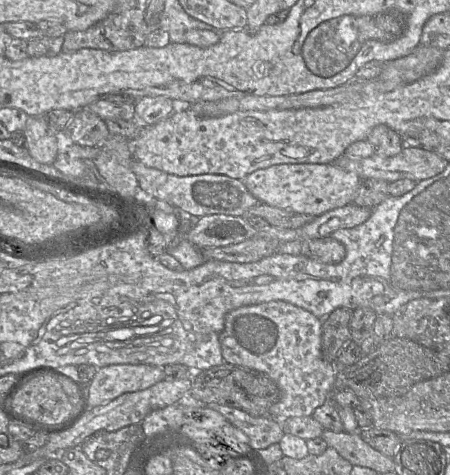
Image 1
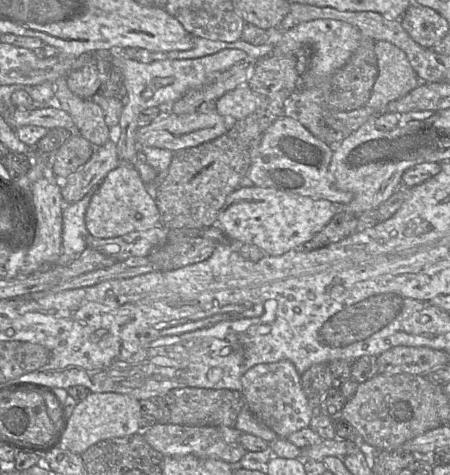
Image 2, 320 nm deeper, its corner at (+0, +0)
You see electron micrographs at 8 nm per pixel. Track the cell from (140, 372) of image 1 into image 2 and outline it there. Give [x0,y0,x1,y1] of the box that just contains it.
[60,392,141,455]

